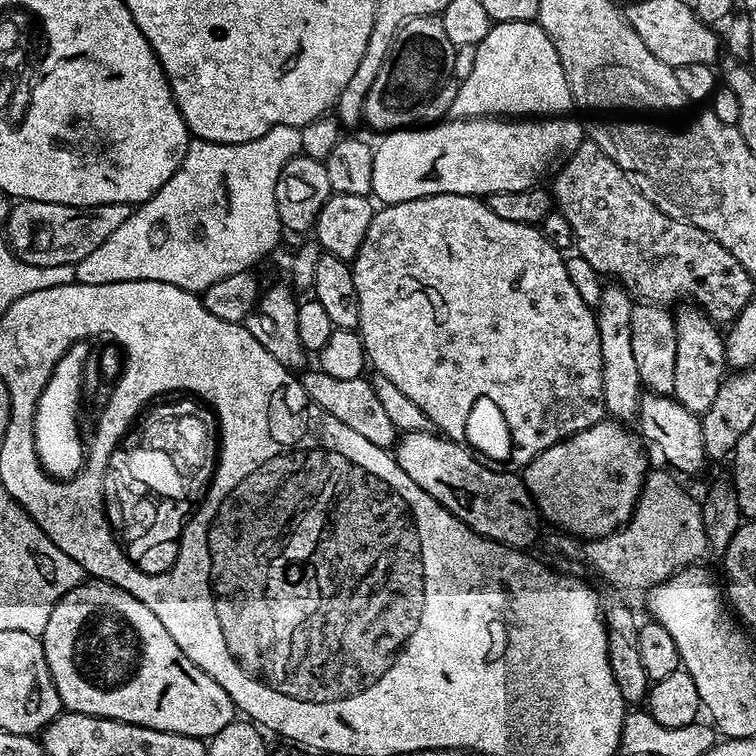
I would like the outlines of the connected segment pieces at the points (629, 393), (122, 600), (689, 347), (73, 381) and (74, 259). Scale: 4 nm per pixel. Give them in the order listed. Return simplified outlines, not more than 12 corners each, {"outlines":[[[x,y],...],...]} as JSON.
{"outlines":[[[619,283],[595,305],[604,410],[617,422],[640,411],[630,346],[634,300]],[[85,579],[42,639],[69,712],[201,738],[237,719],[146,602]],[[695,306],[674,319],[674,390],[686,410],[714,406],[725,337]],[[90,344],[55,364],[34,414],[39,464],[72,480],[86,462],[78,416]],[[16,200],[2,232],[30,266],[75,266],[133,205]]]}

